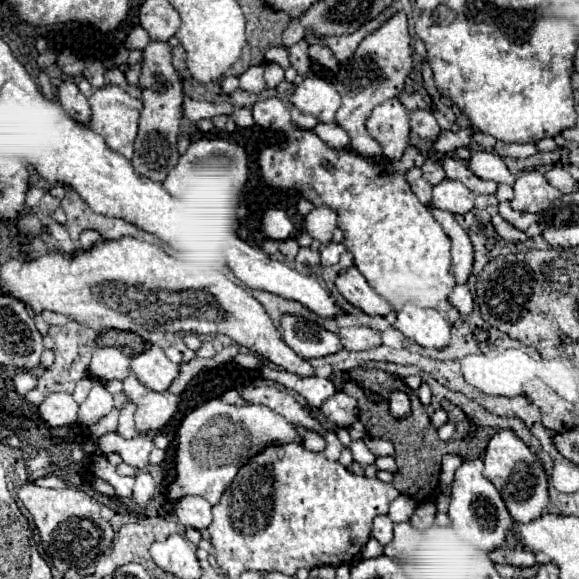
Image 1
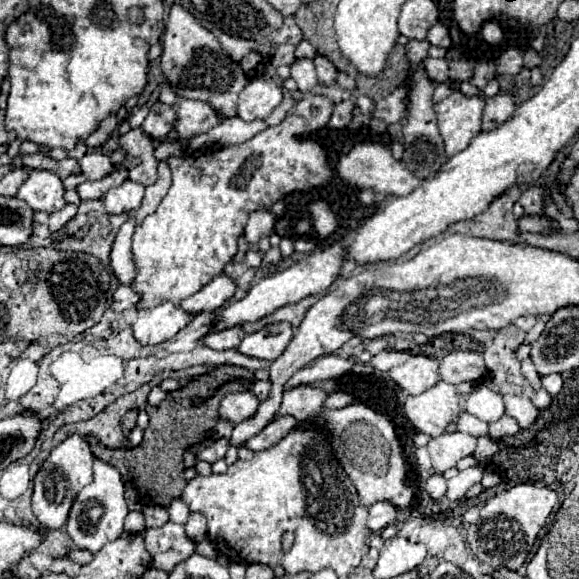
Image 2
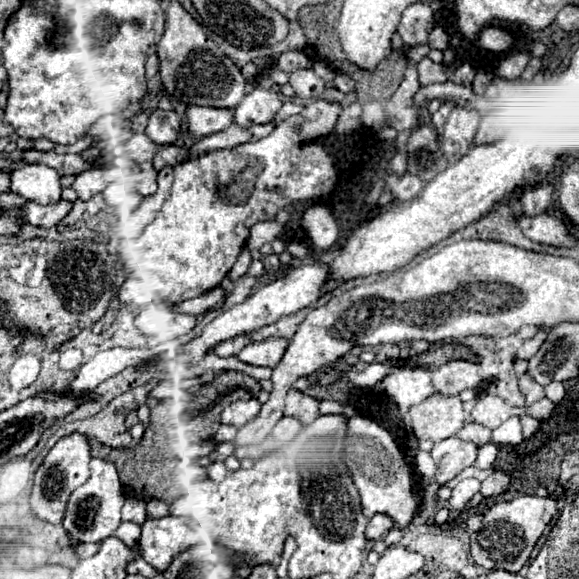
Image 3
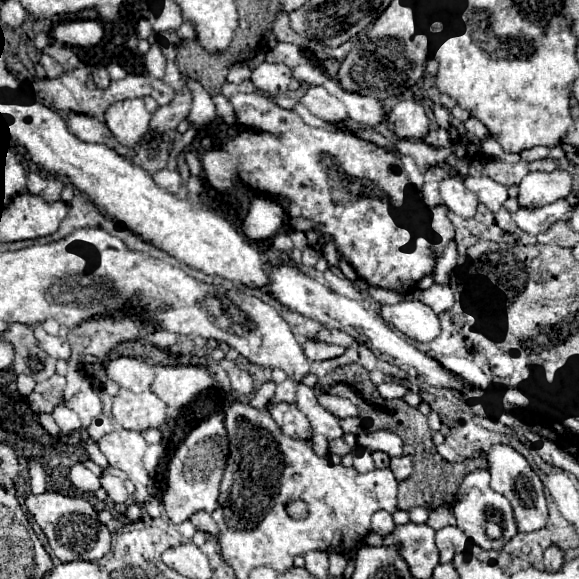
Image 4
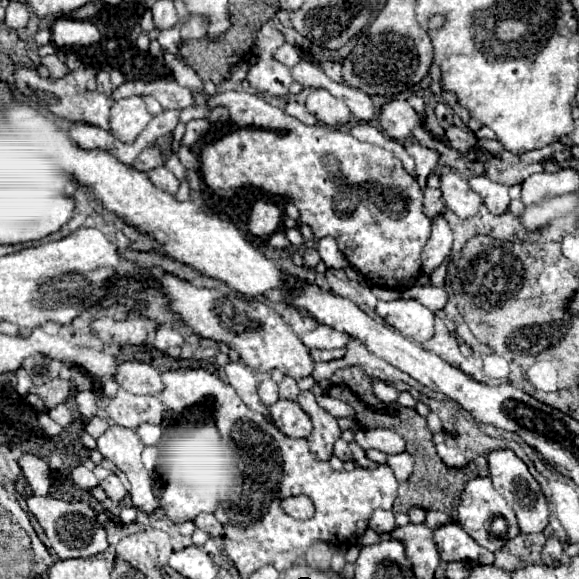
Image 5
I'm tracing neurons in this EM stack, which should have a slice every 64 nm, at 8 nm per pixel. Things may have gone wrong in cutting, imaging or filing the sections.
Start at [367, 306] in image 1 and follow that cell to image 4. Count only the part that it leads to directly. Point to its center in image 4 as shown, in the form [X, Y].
[386, 297]

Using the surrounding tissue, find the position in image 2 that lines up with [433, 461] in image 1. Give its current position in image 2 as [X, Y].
[145, 461]

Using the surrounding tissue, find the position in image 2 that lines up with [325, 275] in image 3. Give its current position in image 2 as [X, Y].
[324, 268]

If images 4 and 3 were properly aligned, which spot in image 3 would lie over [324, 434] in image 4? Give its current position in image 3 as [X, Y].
[255, 441]

